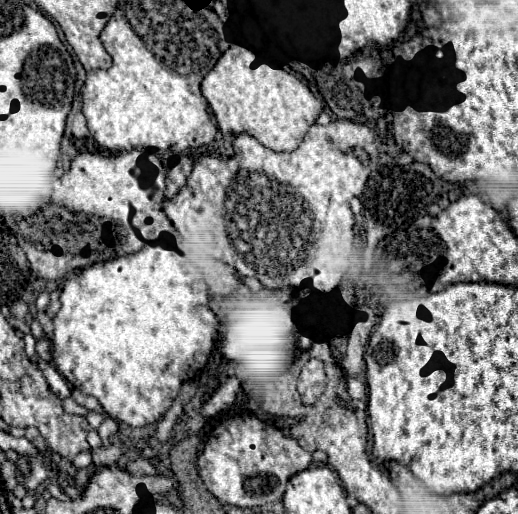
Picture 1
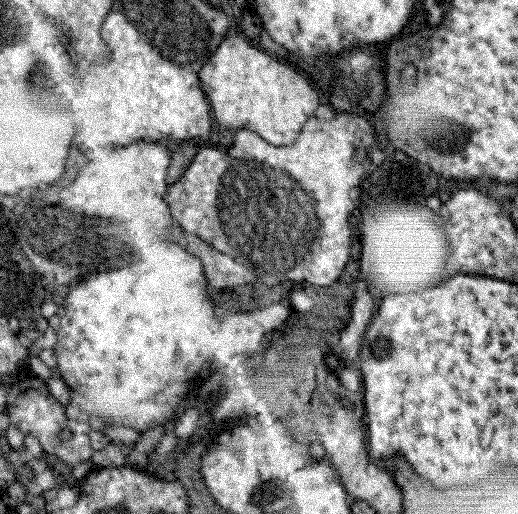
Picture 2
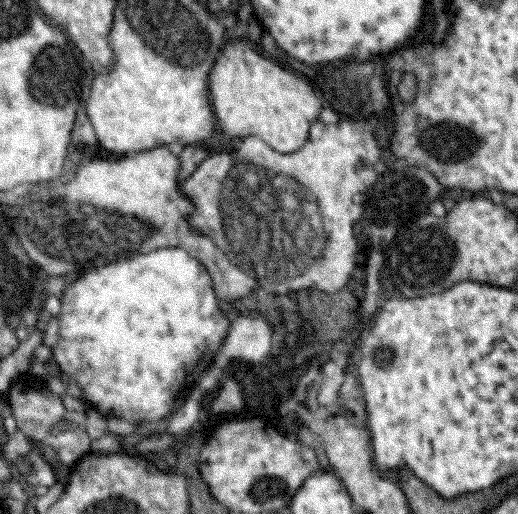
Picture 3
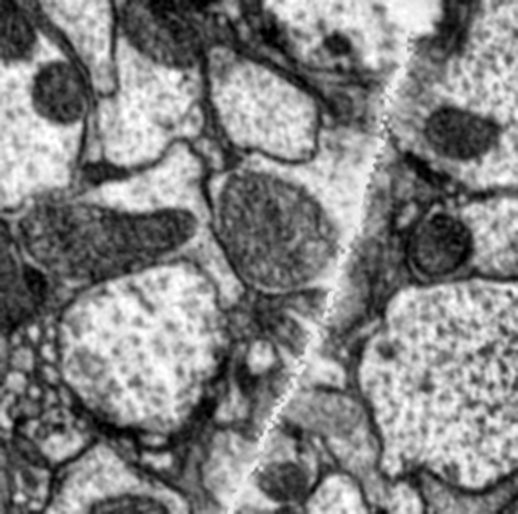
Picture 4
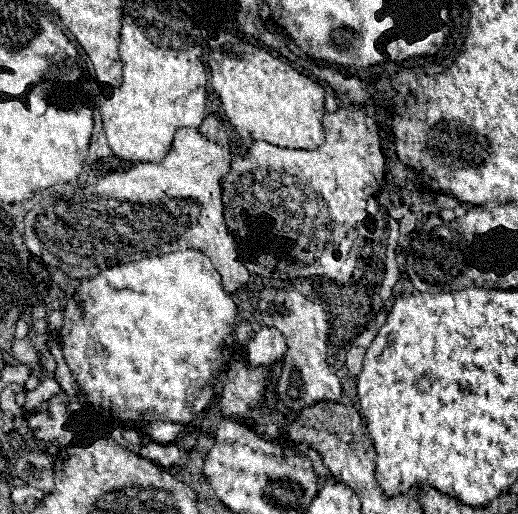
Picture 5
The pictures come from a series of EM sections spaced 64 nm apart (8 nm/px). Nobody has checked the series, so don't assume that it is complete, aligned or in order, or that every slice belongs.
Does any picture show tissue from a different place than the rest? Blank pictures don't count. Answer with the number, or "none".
none

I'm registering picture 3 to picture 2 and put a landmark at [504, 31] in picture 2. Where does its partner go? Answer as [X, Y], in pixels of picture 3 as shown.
[507, 38]

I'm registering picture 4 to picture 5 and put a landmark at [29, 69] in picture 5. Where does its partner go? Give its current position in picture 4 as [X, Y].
[25, 79]

